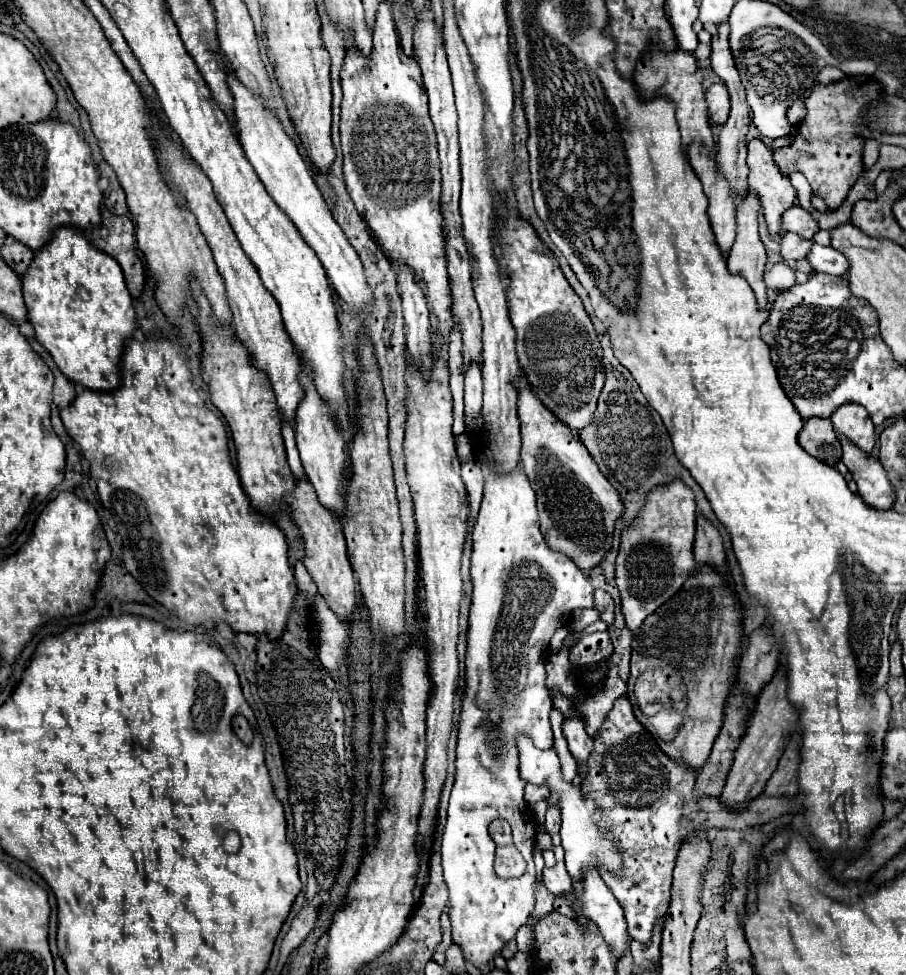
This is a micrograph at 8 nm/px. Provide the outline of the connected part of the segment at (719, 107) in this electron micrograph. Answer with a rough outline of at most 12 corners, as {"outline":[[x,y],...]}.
{"outline":[[723,82],[705,92],[711,122],[729,118],[729,90]]}

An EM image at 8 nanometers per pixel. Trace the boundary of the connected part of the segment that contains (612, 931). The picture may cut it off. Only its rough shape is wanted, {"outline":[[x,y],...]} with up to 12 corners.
{"outline":[[595,868],[583,870],[581,892],[557,896],[553,908],[591,918],[613,954],[623,958],[627,922]]}

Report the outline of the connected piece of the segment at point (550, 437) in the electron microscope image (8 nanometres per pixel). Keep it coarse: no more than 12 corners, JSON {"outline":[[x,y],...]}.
{"outline":[[515,378],[541,534],[583,572],[623,512],[595,460]]}

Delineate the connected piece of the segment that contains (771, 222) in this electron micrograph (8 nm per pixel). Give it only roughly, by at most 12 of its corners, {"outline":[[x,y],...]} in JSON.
{"outline":[[749,142],[749,190],[763,206],[771,236],[797,192],[781,174],[773,150]]}

